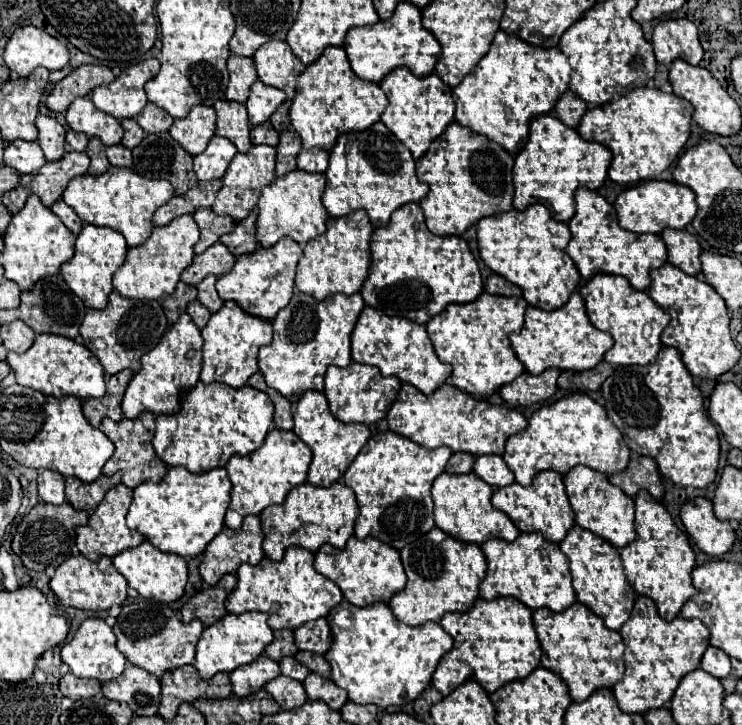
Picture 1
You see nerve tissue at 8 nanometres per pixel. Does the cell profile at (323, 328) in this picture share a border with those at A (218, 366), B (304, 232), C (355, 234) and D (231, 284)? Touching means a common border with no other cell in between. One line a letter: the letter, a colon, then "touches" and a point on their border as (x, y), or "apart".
A: touches (264, 345)
B: apart
C: touches (326, 297)
D: touches (284, 307)

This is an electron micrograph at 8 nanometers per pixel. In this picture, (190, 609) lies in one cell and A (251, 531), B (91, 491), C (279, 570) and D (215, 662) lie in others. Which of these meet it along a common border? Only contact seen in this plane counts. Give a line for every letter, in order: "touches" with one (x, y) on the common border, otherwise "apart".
A: touches (221, 578)
B: apart
C: touches (230, 594)
D: touches (216, 621)

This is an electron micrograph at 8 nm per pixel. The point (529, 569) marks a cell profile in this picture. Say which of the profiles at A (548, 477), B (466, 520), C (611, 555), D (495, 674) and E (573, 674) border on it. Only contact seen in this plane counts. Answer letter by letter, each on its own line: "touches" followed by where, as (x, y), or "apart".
A: touches (541, 535)
B: touches (501, 539)
C: touches (569, 570)
D: touches (508, 596)
E: touches (555, 611)

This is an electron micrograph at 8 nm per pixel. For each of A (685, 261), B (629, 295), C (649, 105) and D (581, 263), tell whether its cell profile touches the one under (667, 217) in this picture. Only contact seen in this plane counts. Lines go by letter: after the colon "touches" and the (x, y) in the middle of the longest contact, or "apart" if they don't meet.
A: touches (672, 228)
B: apart
C: touches (640, 181)
D: touches (628, 229)

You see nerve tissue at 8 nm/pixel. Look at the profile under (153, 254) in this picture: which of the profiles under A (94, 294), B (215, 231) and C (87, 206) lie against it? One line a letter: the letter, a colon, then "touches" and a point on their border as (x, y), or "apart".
A: touches (117, 269)
B: touches (199, 233)
C: touches (144, 241)

